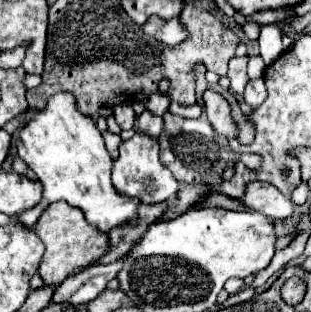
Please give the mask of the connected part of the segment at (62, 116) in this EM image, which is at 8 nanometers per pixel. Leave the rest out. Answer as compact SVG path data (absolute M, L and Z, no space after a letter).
M56 93L50 97L46 109L38 111L34 119L20 129L18 157L36 173L48 203L62 199L68 205L82 209L86 221L98 231L108 233L118 225L138 221L140 201L114 189L110 181L112 157L106 151L102 133L96 129L92 117L86 117L76 109L72 93Z

